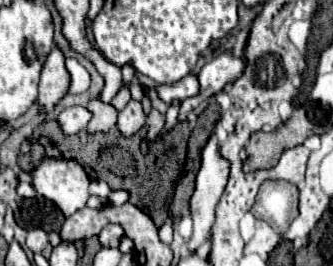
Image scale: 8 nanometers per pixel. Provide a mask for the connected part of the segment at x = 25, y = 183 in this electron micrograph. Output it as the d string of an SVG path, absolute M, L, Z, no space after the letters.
M20 174L18 177L20 178L16 189L18 195L22 198L34 198L36 196L36 191L33 188L30 179L23 179L23 174Z

